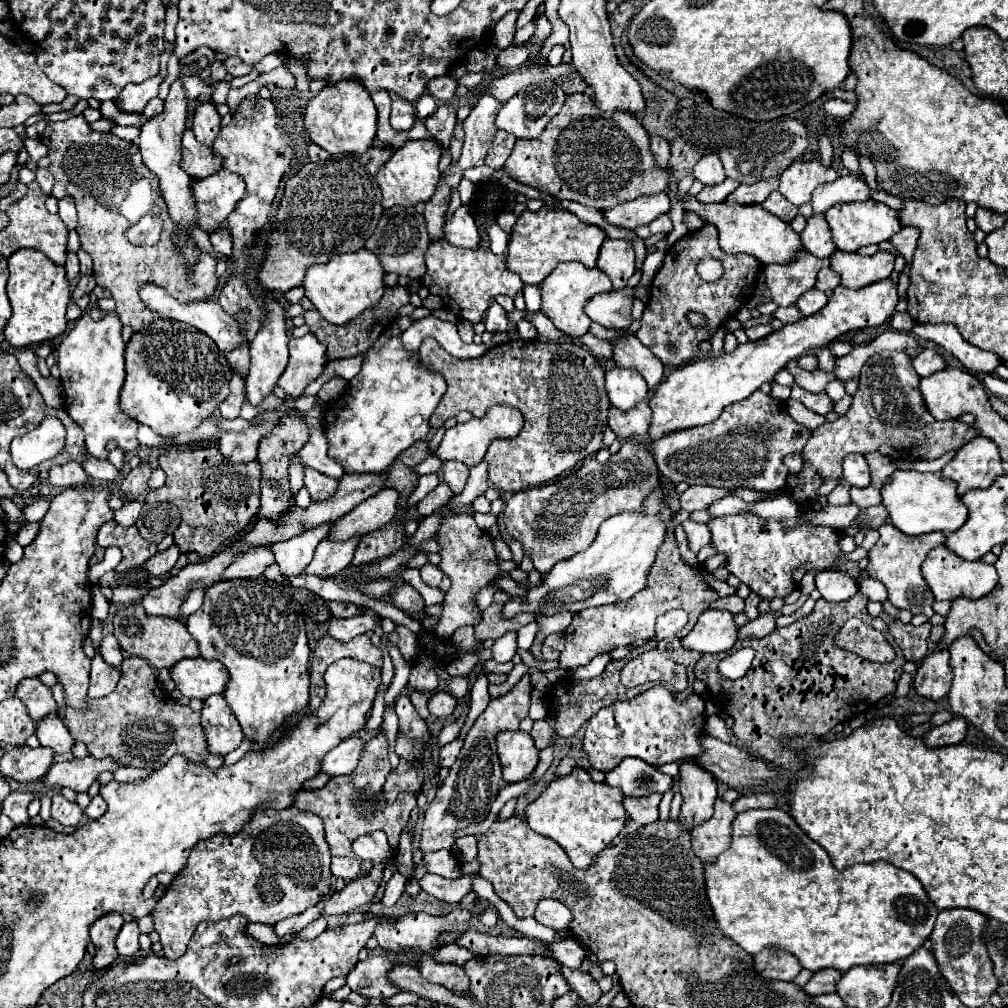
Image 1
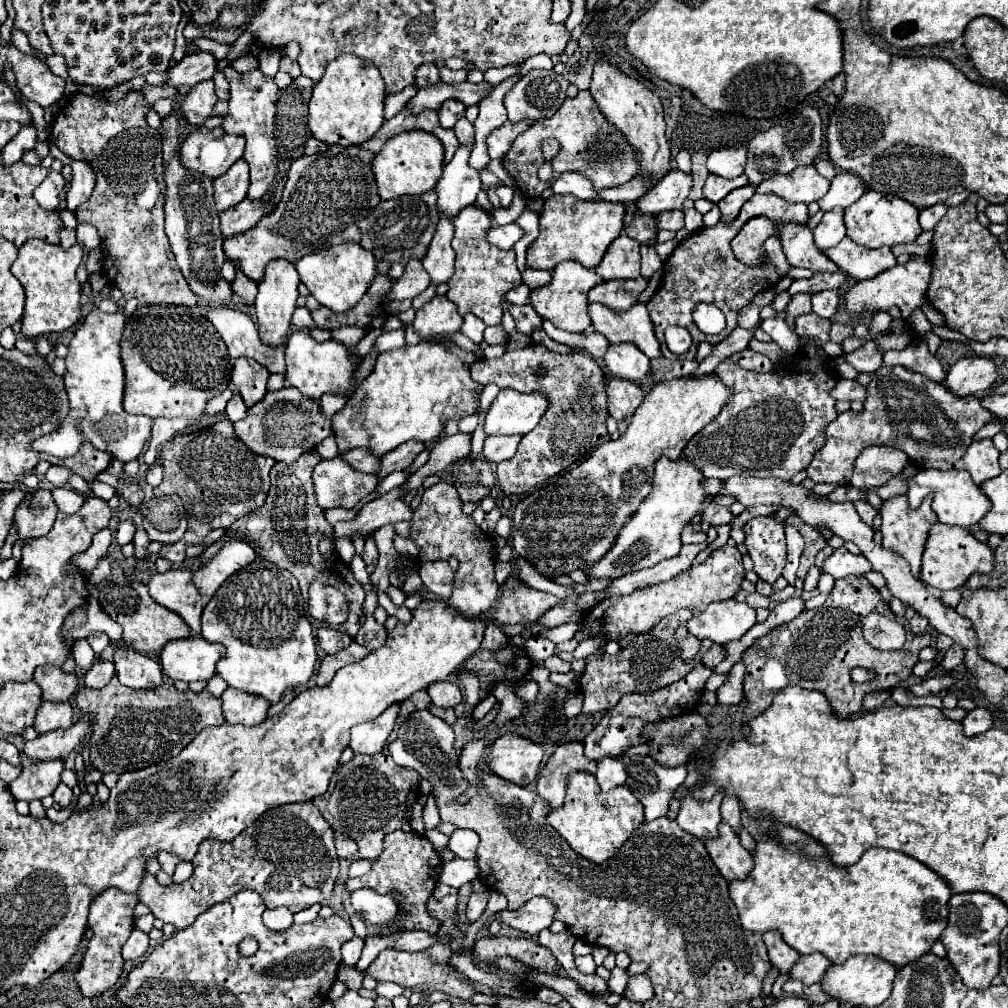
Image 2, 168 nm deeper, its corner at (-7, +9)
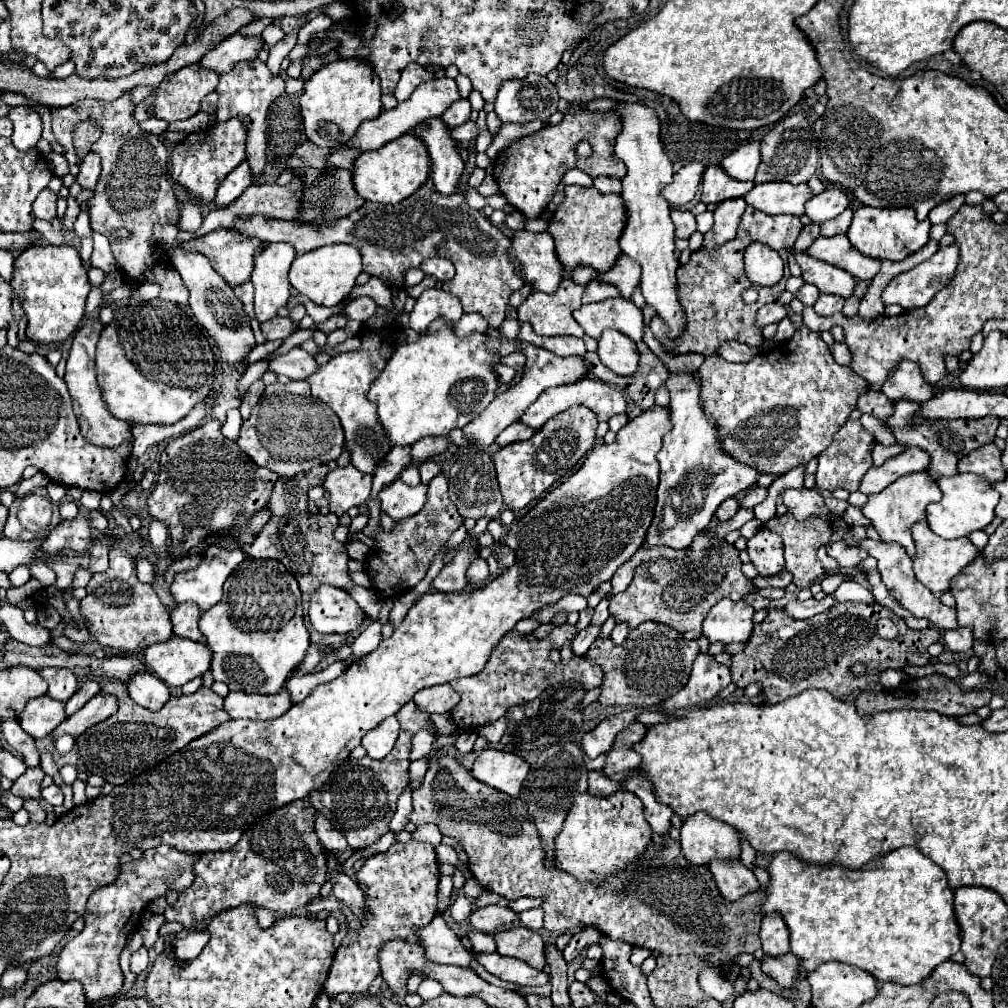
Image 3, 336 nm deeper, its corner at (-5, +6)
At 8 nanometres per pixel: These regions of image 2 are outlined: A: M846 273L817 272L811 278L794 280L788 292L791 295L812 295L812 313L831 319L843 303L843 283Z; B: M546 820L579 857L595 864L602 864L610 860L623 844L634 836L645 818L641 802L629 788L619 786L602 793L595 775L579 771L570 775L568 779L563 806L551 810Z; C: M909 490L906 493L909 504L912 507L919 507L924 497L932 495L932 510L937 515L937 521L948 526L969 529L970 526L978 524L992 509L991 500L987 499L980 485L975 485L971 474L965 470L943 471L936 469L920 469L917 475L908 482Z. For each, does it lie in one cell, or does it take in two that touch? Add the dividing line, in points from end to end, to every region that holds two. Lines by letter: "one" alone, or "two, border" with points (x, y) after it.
A: two, border (842, 289), (832, 288), (812, 295)
B: one
C: one

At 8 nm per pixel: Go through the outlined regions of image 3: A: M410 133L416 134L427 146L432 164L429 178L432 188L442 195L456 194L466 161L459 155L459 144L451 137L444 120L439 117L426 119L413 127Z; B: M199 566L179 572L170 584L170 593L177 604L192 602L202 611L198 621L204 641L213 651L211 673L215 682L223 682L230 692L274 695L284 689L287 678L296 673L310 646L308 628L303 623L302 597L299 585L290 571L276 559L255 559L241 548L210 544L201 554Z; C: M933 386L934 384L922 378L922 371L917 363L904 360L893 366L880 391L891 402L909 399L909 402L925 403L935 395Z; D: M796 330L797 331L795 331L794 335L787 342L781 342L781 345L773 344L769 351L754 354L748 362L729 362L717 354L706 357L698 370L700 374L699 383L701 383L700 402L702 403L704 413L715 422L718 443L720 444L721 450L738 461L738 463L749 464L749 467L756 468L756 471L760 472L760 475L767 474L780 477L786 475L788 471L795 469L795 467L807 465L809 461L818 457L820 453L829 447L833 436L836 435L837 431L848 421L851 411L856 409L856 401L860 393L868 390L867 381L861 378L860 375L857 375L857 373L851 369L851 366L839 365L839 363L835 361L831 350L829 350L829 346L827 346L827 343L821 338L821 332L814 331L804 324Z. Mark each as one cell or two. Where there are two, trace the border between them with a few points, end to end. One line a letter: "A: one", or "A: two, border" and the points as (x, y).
A: one
B: two, border (247, 555), (224, 581), (221, 598), (202, 612)
C: one
D: one

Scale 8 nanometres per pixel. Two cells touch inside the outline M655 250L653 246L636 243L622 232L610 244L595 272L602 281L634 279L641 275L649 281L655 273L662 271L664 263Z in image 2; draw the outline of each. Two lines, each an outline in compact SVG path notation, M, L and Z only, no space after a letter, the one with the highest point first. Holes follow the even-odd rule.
M622 232L610 244L595 272L602 281L639 278L640 262L640 244Z
M640 245L640 253L641 253L641 275L646 280L650 280L655 273L659 273L662 271L663 263L661 258L658 256L656 249L653 246L645 247Z

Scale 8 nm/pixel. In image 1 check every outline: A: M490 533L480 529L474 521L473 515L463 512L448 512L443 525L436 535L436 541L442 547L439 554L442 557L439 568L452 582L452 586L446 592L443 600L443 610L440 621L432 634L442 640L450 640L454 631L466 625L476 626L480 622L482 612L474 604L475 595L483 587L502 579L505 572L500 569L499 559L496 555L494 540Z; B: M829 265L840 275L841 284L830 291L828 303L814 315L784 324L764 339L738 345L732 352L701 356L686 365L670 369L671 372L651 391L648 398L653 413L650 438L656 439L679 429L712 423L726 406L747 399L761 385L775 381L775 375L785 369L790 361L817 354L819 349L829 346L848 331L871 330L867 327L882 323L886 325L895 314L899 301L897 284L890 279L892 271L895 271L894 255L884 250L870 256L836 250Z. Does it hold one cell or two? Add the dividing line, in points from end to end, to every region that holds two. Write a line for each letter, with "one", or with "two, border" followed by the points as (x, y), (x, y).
A: one
B: two, border (889, 278), (878, 280), (857, 289), (841, 284)

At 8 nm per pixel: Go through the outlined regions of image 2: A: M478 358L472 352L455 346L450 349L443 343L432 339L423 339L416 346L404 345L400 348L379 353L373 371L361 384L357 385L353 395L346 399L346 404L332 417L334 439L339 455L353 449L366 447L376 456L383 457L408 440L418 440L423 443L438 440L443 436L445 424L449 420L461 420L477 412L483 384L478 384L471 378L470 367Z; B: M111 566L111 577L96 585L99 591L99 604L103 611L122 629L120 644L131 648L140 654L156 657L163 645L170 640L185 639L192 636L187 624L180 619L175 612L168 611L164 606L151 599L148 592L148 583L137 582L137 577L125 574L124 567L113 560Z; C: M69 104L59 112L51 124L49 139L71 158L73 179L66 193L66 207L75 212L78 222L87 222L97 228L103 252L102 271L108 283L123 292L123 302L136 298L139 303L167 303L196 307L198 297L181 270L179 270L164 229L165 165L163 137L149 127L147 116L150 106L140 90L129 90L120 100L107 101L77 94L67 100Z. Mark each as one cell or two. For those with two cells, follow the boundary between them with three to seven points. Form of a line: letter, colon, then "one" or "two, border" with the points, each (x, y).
A: one
B: one
C: two, border (72, 161), (86, 160), (95, 174), (94, 188), (89, 197), (74, 211)

